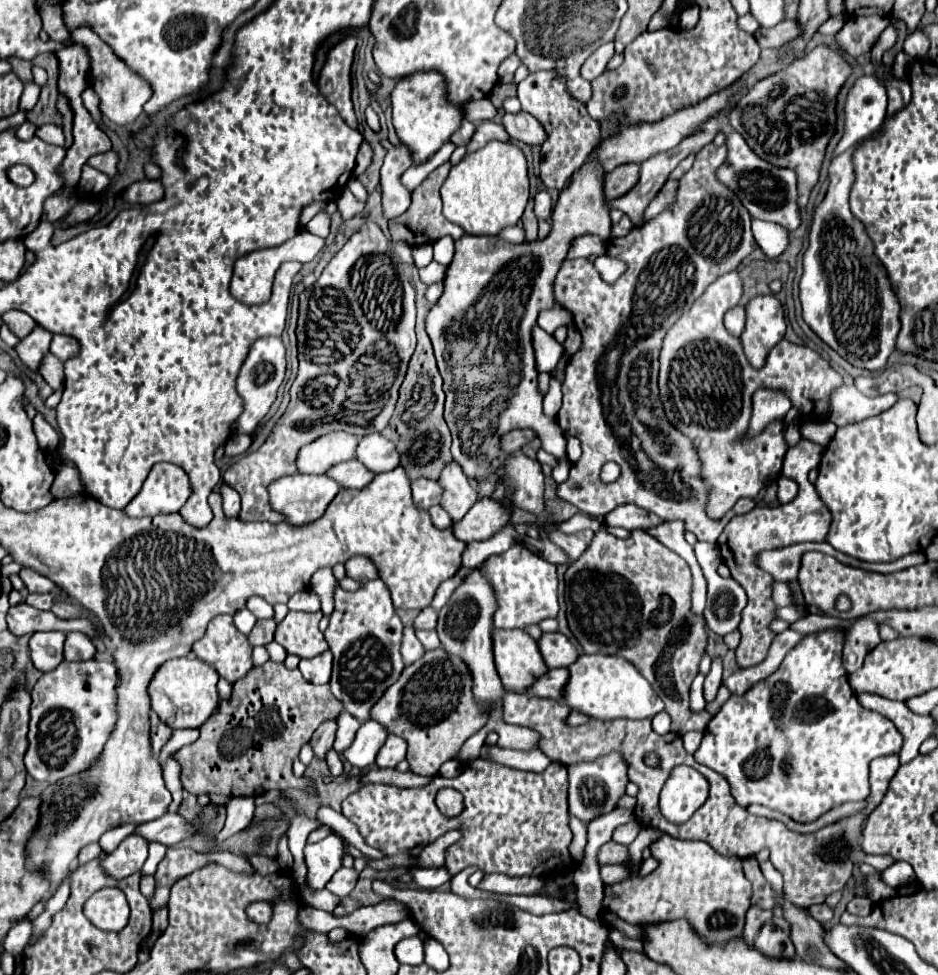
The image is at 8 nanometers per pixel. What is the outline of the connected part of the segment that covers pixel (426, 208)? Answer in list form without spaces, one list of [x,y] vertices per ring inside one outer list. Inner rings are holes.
[[[445,163],[441,167],[437,167],[413,193],[411,193],[411,207],[401,215],[401,221],[399,217],[395,219],[389,219],[389,233],[391,233],[391,239],[393,243],[407,243],[409,247],[419,247],[419,245],[433,245],[437,239],[449,235],[453,237],[455,241],[463,235],[463,229],[459,225],[453,225],[451,221],[447,221],[443,215],[441,215],[441,197],[439,197],[439,189],[443,185],[443,181],[447,179],[449,175],[449,169],[451,169],[451,163]],[[407,229],[419,229],[419,231],[407,231]]]

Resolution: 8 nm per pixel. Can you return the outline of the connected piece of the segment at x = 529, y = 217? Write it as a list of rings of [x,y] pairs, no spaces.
[[[533,199],[527,203],[525,213],[523,213],[523,229],[525,229],[527,241],[535,241],[537,239],[537,217],[533,213]]]

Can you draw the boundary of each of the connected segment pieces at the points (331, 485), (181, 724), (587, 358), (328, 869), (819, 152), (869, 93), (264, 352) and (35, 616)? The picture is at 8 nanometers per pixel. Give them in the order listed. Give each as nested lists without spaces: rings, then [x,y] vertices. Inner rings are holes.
[[[297,473],[277,479],[269,487],[269,497],[275,511],[287,515],[291,525],[305,525],[325,513],[339,489],[341,485],[327,475]]]
[[[195,657],[167,661],[151,681],[151,687],[149,687],[151,709],[171,729],[197,729],[211,717],[211,713],[219,705],[217,681],[219,681],[217,671],[209,663],[199,661]]]
[[[709,143],[709,145],[703,147],[699,152],[697,152],[695,157],[695,163],[693,163],[693,167],[691,167],[691,169],[689,169],[689,171],[687,171],[687,173],[685,173],[685,175],[683,175],[681,179],[679,179],[679,201],[677,201],[677,203],[675,203],[673,207],[669,207],[667,211],[659,213],[659,215],[657,215],[655,219],[647,221],[647,223],[645,223],[645,225],[641,225],[641,227],[633,227],[633,229],[631,229],[631,231],[629,231],[629,233],[627,233],[625,237],[613,239],[613,241],[609,243],[609,249],[607,249],[607,253],[609,253],[611,257],[623,259],[623,261],[625,261],[625,263],[629,265],[627,273],[625,273],[625,275],[623,275],[623,277],[621,277],[621,279],[619,279],[619,281],[617,281],[615,285],[609,285],[609,283],[605,283],[605,281],[601,279],[601,275],[599,275],[599,273],[595,271],[593,263],[591,263],[591,261],[587,261],[587,259],[567,259],[567,261],[563,263],[563,267],[561,267],[559,275],[557,275],[557,281],[555,281],[555,297],[557,297],[557,303],[559,303],[559,305],[563,305],[563,307],[567,307],[567,309],[569,309],[569,311],[573,313],[575,325],[577,325],[579,333],[583,335],[583,351],[579,351],[579,355],[573,355],[573,359],[571,359],[571,361],[567,363],[567,377],[565,377],[565,383],[563,383],[563,405],[561,405],[559,413],[557,413],[557,421],[559,421],[561,429],[563,429],[563,433],[565,433],[565,435],[569,435],[569,437],[577,437],[577,439],[581,441],[581,447],[583,447],[583,457],[581,457],[581,459],[579,459],[577,463],[573,463],[573,467],[571,467],[571,473],[569,473],[569,479],[567,479],[565,483],[559,483],[559,485],[557,485],[557,497],[559,497],[559,499],[563,499],[563,501],[567,501],[567,503],[571,503],[571,505],[575,505],[575,507],[577,507],[579,511],[583,511],[583,513],[587,513],[587,515],[595,515],[595,517],[605,517],[605,515],[607,515],[607,513],[611,513],[611,511],[613,511],[615,507],[619,507],[619,505],[625,505],[625,503],[633,503],[633,505],[637,505],[637,507],[641,507],[641,509],[645,509],[645,511],[651,511],[651,513],[659,515],[659,517],[661,517],[663,521],[673,521],[673,519],[681,519],[681,521],[685,523],[685,527],[687,527],[689,531],[693,531],[693,533],[697,535],[697,539],[699,539],[699,541],[707,541],[707,543],[715,543],[715,541],[717,541],[717,537],[721,535],[723,527],[727,525],[727,521],[729,521],[729,519],[731,519],[733,515],[743,515],[743,513],[751,511],[751,509],[755,507],[755,501],[753,501],[753,499],[747,499],[747,497],[745,497],[745,499],[739,499],[739,501],[735,503],[735,507],[733,507],[733,509],[731,509],[731,511],[729,511],[729,513],[727,513],[727,515],[725,515],[723,519],[719,519],[719,521],[713,521],[713,519],[711,519],[711,517],[707,515],[707,497],[705,497],[705,495],[707,495],[707,487],[705,487],[705,485],[701,483],[701,475],[699,475],[699,469],[701,469],[701,465],[699,465],[699,463],[701,463],[701,461],[699,461],[699,455],[697,455],[697,451],[695,451],[695,445],[693,445],[693,441],[691,441],[691,439],[689,439],[687,435],[683,435],[683,433],[681,433],[679,429],[675,429],[675,427],[673,427],[673,425],[669,423],[669,419],[665,417],[665,411],[663,411],[663,405],[661,405],[661,399],[659,399],[659,385],[657,385],[657,377],[659,377],[659,351],[661,351],[661,345],[663,345],[663,337],[665,337],[665,333],[669,331],[669,327],[671,327],[671,325],[673,325],[673,323],[675,323],[675,321],[677,321],[677,319],[679,319],[679,317],[681,317],[681,315],[683,315],[683,313],[687,311],[687,309],[691,309],[691,305],[695,303],[695,299],[697,299],[697,297],[701,297],[701,295],[703,295],[703,291],[705,291],[705,289],[707,289],[707,287],[709,287],[709,285],[711,285],[711,283],[713,283],[713,281],[715,281],[717,277],[721,277],[721,275],[725,275],[725,273],[729,273],[729,271],[737,271],[737,267],[739,267],[739,265],[743,263],[743,259],[745,259],[747,255],[751,255],[751,253],[753,253],[753,249],[755,249],[755,245],[757,245],[757,243],[755,243],[755,239],[751,229],[752,224],[751,215],[746,210],[746,208],[743,205],[741,205],[739,197],[737,197],[737,195],[735,195],[735,193],[733,193],[733,191],[731,191],[729,187],[725,187],[725,185],[723,185],[723,183],[721,183],[715,175],[717,168],[721,167],[721,165],[725,163],[725,159],[727,159],[727,151],[725,144],[722,146],[715,146],[713,143]],[[721,197],[727,198],[727,205],[721,205]],[[727,207],[734,207],[736,209],[736,211],[738,212],[737,219],[735,219],[735,217],[733,217],[733,215],[729,213],[729,221],[727,221]],[[607,461],[615,461],[615,463],[617,463],[617,465],[621,467],[621,475],[619,475],[619,479],[617,479],[617,481],[613,481],[613,483],[603,483],[603,481],[601,481],[601,477],[599,477],[599,473],[601,473],[601,467],[603,467],[603,465],[605,465]]]
[[[329,835],[313,845],[305,845],[309,885],[313,889],[323,889],[325,883],[333,877],[333,873],[341,867],[341,859],[343,859],[343,841],[335,835]]]
[[[817,45],[791,67],[763,79],[729,113],[733,129],[747,139],[751,149],[757,149],[761,159],[771,159],[773,165],[791,167],[799,177],[799,207],[805,207],[811,189],[819,181],[825,149],[835,133],[837,95],[851,75],[851,65],[839,51],[829,45]]]
[[[865,75],[857,79],[847,95],[847,117],[845,117],[845,135],[839,141],[835,155],[847,151],[859,139],[877,131],[885,119],[887,109],[887,89],[883,79],[875,75]]]
[[[265,337],[265,339],[259,339],[253,343],[253,347],[239,371],[239,379],[237,379],[237,391],[245,401],[245,411],[235,421],[233,434],[251,435],[255,431],[255,427],[269,413],[269,409],[277,397],[277,389],[281,387],[281,383],[285,379],[285,369],[287,369],[285,345],[283,345],[281,337]]]
[[[19,603],[9,609],[7,613],[7,623],[9,631],[15,635],[31,635],[37,631],[59,631],[70,632],[80,631],[86,634],[88,630],[88,620],[62,620],[57,619],[51,611],[39,611],[27,603]]]

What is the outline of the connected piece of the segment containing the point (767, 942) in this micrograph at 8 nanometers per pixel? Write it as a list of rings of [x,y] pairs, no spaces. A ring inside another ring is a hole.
[[[765,923],[759,929],[753,945],[757,949],[761,949],[765,955],[779,955],[779,957],[791,957],[791,955],[795,955],[795,947],[791,943],[789,933],[785,933],[783,929],[775,927],[773,923]]]

